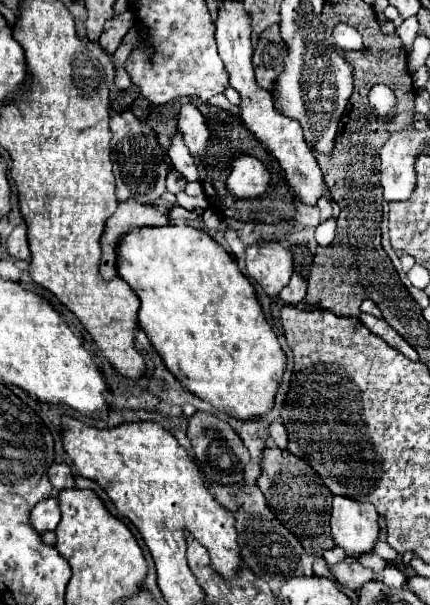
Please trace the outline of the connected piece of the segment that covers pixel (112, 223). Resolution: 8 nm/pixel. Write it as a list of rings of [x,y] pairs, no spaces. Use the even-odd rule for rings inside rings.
[[[134,200],[120,202],[116,212],[106,220],[106,228],[100,236],[100,246],[102,246],[100,276],[104,280],[116,276],[116,244],[124,232],[140,226],[166,226],[166,224],[168,218],[148,204],[140,204]]]

